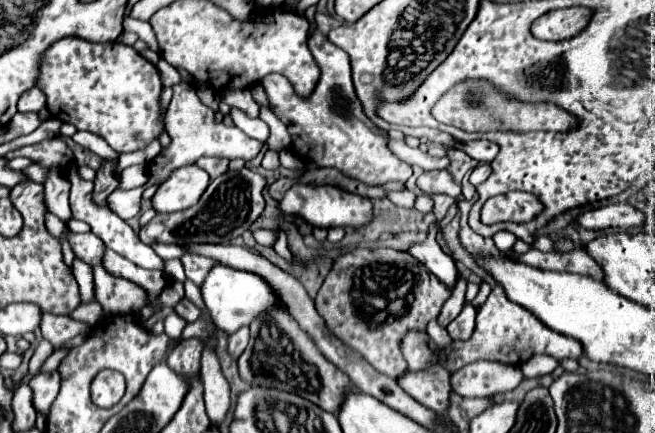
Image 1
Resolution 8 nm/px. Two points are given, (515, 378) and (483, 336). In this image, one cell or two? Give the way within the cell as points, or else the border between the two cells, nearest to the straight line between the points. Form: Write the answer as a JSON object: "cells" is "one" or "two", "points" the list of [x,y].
{"cells":"two","points":[[452,375],[454,372],[461,370],[464,366],[470,365],[472,364],[472,362],[477,361],[501,362],[503,365],[520,367]]}

